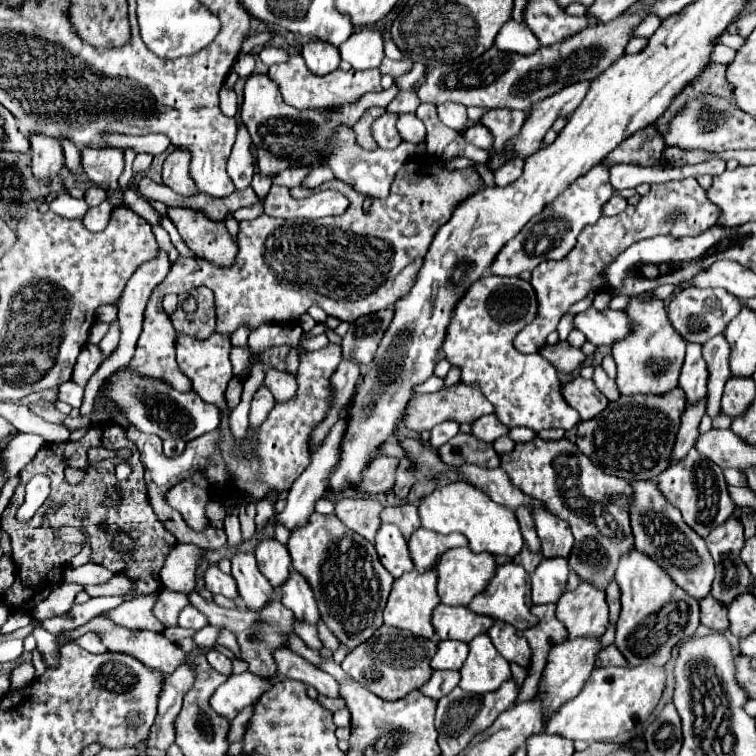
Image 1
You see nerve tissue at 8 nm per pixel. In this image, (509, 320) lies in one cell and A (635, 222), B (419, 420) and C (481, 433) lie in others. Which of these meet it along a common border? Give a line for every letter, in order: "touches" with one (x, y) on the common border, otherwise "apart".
A: touches (527, 324)
B: touches (481, 393)
C: touches (500, 422)

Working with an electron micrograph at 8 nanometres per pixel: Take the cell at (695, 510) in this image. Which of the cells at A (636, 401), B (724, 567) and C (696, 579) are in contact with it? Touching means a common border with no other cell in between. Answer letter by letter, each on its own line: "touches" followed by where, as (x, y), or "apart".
A: touches (663, 470)
B: touches (719, 525)
C: touches (679, 511)

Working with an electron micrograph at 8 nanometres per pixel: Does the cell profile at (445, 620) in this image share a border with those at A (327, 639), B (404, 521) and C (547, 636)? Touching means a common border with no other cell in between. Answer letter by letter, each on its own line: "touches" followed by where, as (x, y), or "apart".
A: apart
B: apart
C: apart

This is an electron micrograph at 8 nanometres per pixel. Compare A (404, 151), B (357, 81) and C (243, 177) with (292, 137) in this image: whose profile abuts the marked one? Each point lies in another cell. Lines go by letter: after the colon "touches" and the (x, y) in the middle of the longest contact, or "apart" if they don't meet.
A: touches (330, 138)
B: touches (308, 110)
C: touches (253, 152)

